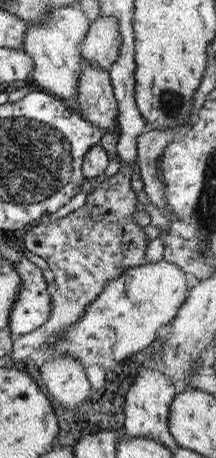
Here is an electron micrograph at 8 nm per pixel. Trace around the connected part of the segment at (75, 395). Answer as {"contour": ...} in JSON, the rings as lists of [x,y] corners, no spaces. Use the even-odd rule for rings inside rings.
{"contour":[[[59,355],[43,361],[39,363],[39,371],[41,383],[47,386],[49,396],[67,408],[81,407],[92,396],[87,370],[74,356]]]}

